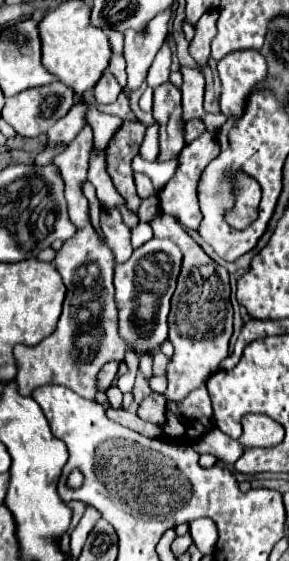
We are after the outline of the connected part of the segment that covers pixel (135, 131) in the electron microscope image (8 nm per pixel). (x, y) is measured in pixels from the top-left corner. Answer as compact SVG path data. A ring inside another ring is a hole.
M125 120L125 126L113 136L113 142L107 146L107 172L117 188L117 192L127 200L127 206L137 212L139 196L135 192L133 168L131 162L139 154L141 142L145 136L145 126L137 120Z

